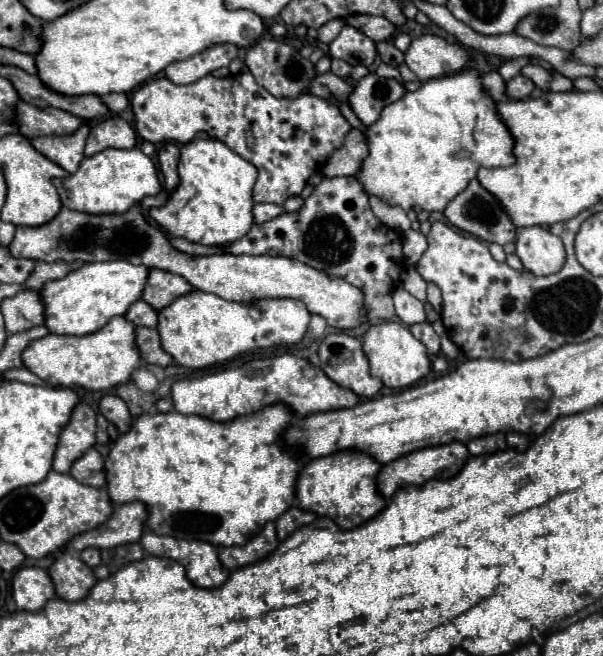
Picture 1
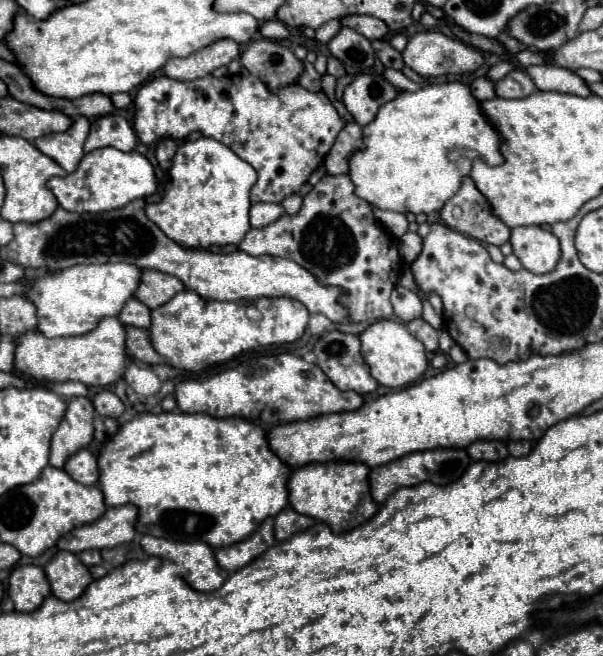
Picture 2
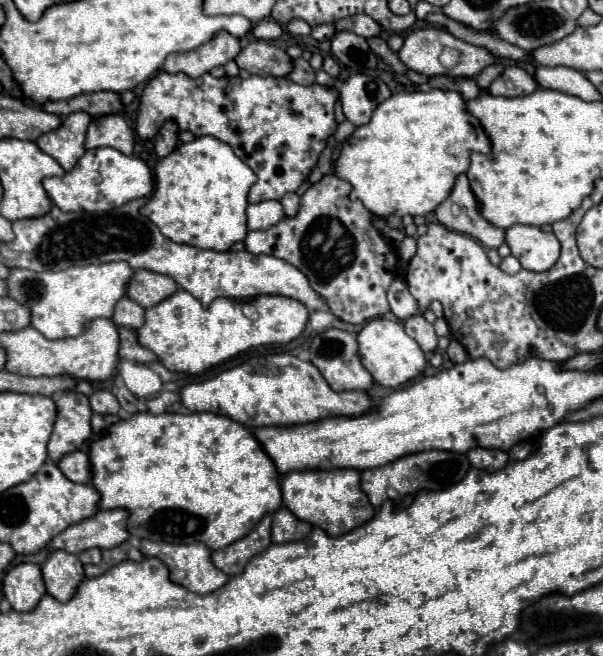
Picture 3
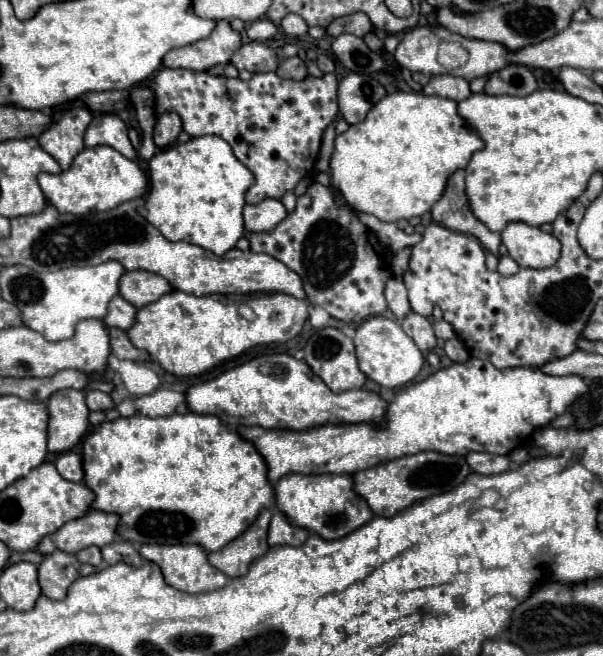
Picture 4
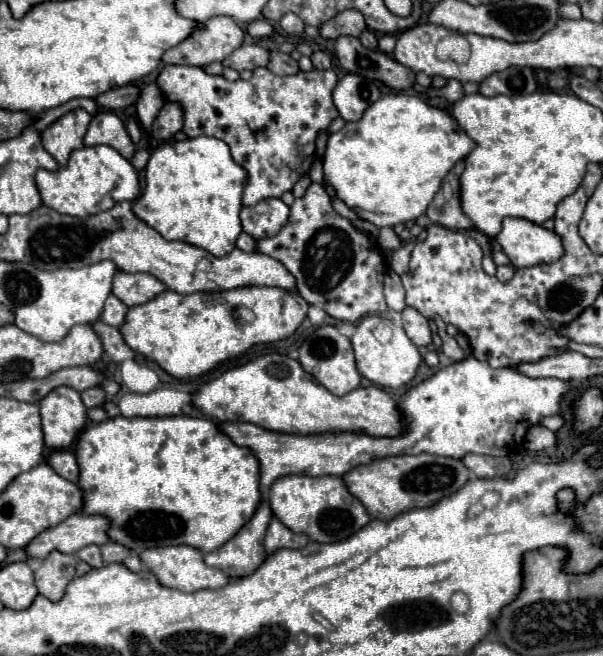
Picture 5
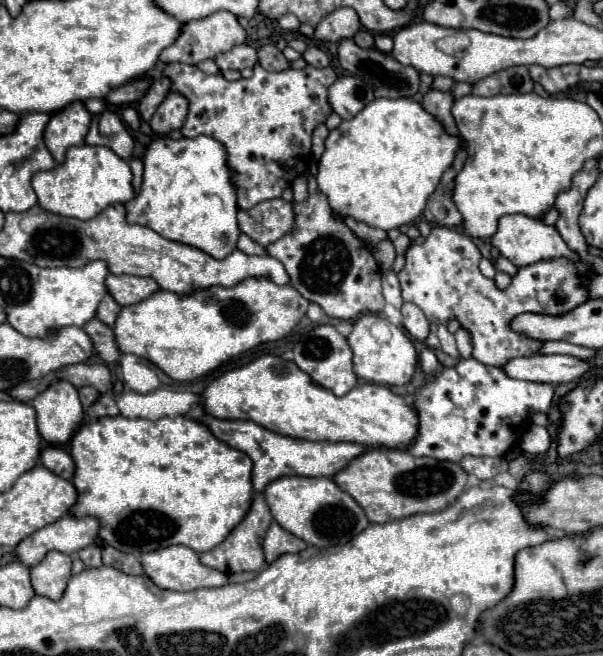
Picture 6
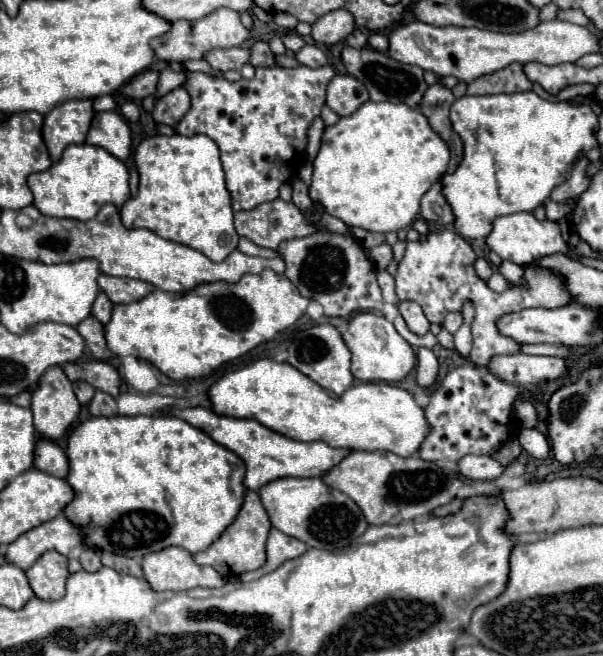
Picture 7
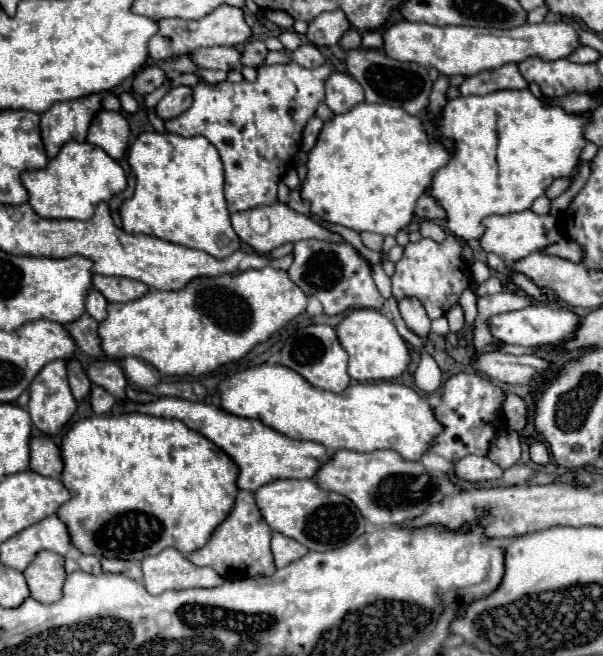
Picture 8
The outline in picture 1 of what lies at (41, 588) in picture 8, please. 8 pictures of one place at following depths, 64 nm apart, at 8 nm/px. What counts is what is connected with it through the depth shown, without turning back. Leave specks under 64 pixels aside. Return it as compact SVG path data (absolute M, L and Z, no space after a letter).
M68 552L62 554L50 566L48 572L54 580L56 594L70 602L82 600L90 592L90 588L96 584L96 576L92 568L88 568L80 558L70 556Z

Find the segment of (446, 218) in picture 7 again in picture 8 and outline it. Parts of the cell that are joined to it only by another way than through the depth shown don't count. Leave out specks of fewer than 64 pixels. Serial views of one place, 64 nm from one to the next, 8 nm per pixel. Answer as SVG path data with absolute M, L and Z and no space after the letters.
M426 192L420 196L416 204L416 216L422 220L446 220L446 210L430 192Z

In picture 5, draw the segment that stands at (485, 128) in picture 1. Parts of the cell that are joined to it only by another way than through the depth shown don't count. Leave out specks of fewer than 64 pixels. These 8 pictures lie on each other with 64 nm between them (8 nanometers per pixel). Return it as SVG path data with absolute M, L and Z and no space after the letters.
M386 94L374 102L362 116L360 122L348 122L340 132L328 138L324 154L324 174L326 182L334 186L336 196L344 200L362 220L374 226L396 226L400 222L416 220L434 200L444 176L454 168L454 164L470 154L474 140L460 130L456 118L438 106L428 104L428 100L412 94Z

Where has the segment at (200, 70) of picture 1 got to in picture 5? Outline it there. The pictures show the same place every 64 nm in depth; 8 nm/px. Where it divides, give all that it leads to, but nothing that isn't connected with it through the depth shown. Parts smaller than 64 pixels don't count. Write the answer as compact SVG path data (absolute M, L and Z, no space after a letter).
M210 18L204 22L204 30L196 30L196 34L180 42L180 46L166 50L162 62L204 68L212 62L222 62L242 44L242 40L244 32L232 18Z

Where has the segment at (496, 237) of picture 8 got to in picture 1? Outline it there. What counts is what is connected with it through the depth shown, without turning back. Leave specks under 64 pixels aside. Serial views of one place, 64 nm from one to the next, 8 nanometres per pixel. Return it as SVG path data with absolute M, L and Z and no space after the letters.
M542 226L518 228L516 254L524 268L536 276L556 274L566 262L562 240Z

